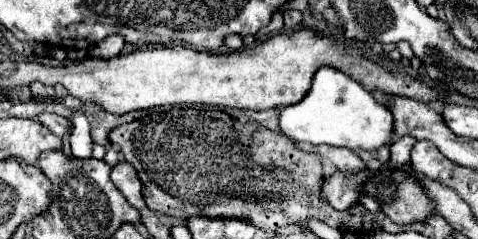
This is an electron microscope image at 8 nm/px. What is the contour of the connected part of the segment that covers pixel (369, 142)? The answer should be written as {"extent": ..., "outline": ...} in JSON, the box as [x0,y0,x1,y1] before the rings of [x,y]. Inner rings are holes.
{"extent":[279,67,393,151],"outline":[[[319,67],[309,93],[295,105],[287,105],[279,115],[281,131],[293,141],[311,145],[333,145],[345,149],[377,151],[393,143],[393,115],[353,77],[333,67]]]}

